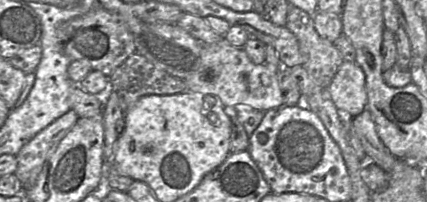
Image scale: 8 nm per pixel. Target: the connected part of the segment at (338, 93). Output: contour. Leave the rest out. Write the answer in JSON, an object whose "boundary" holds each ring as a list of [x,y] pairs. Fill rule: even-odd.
{"boundary":[[[344,61],[326,90],[346,118],[353,118],[367,108],[366,76],[356,62]]]}

